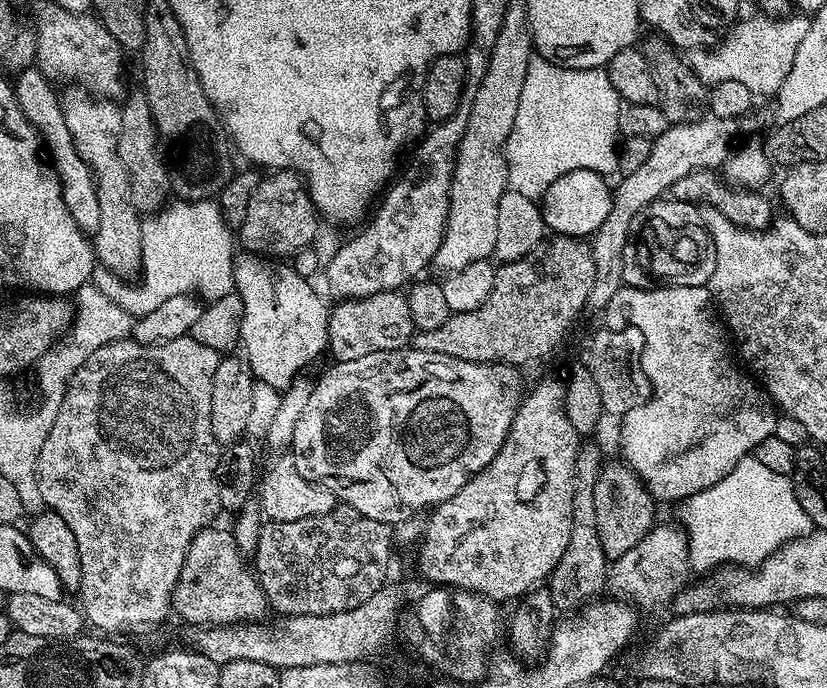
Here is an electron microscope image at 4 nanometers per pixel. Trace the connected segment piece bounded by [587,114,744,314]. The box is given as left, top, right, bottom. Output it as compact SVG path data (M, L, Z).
M711 114L691 120L689 124L669 123L667 130L652 141L650 158L646 158L646 163L639 170L627 173L623 177L624 181L612 188L613 206L610 214L590 240L594 254L594 286L590 286L589 309L593 308L596 314L603 313L610 298L614 298L614 294L625 287L622 262L626 254L626 238L630 234L630 222L638 218L642 209L671 190L678 178L686 178L686 174L691 172L719 169L741 139L739 136L744 132L742 125L740 120L717 118Z

